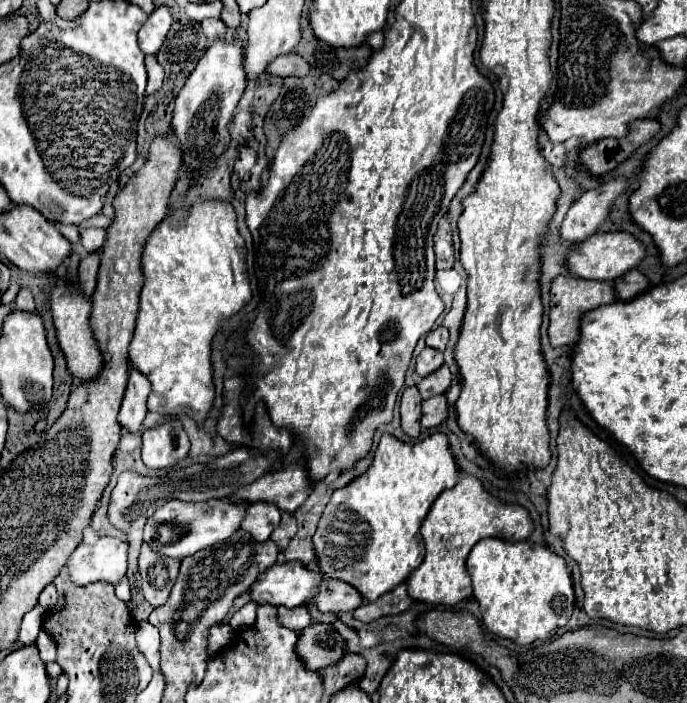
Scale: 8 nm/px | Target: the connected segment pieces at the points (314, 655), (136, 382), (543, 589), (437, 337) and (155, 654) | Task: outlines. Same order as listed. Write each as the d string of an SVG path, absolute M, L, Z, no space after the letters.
M311 623L299 633L295 647L297 657L311 671L335 665L345 655L345 639L327 623Z
M137 369L129 371L129 381L125 389L125 397L119 411L119 425L131 433L141 429L141 423L147 415L147 397L151 393L151 383Z
M493 537L481 539L467 557L467 571L487 629L517 645L551 639L559 627L567 625L573 613L575 593L565 559L543 545L507 543Z
M437 327L437 329L433 329L429 335L427 335L427 347L433 347L433 349L439 349L439 351L443 351L445 347L447 347L447 341L449 341L449 331L447 331L447 327Z
M147 620L136 621L135 624L137 625L135 639L140 651L145 655L154 671L161 671L159 654L160 635L158 629Z

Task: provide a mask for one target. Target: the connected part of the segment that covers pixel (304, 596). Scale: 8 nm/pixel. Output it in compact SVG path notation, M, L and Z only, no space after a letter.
M283 563L273 565L259 575L259 579L251 585L249 595L255 605L299 607L317 593L317 583L321 581L321 573L301 567L301 563Z

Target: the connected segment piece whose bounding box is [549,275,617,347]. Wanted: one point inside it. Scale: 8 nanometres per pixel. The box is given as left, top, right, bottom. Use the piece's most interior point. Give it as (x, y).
(570, 297)

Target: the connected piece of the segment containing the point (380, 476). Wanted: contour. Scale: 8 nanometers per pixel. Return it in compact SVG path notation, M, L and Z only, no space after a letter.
M385 433L379 441L371 467L347 487L337 489L319 519L317 531L313 535L319 569L331 579L341 579L353 585L365 601L377 601L383 593L405 583L409 573L421 565L425 553L419 527L433 501L445 489L451 489L457 483L457 477L459 469L451 455L445 433L433 433L421 443L401 443L399 439Z

